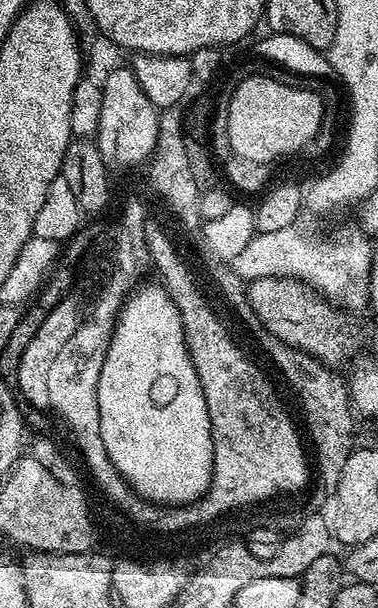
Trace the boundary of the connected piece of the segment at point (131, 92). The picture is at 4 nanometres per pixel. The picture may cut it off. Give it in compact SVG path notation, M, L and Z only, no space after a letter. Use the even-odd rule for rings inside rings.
M116 66L114 73L110 73L110 77L106 77L103 88L102 121L100 122L100 131L94 136L94 142L99 147L105 163L112 169L136 167L139 163L147 164L151 160L152 150L156 148L158 141L161 112L150 101L150 97L146 97L146 93L142 93L142 89L138 85L138 77L134 77L131 66Z

